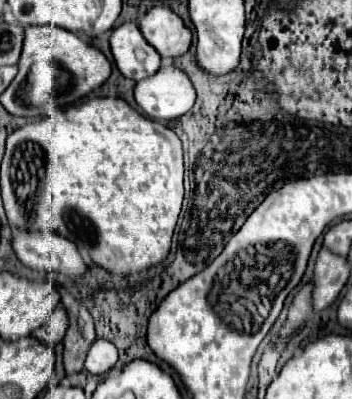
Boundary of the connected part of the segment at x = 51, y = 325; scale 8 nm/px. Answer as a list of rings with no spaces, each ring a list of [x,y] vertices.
[[[58,308],[58,310],[52,314],[52,318],[48,320],[48,324],[44,324],[44,326],[40,326],[38,330],[32,332],[32,338],[44,342],[44,344],[50,346],[50,348],[56,348],[56,346],[62,342],[64,334],[66,334],[66,324],[68,324],[66,312],[64,312],[62,308]]]

